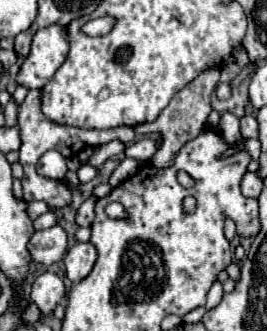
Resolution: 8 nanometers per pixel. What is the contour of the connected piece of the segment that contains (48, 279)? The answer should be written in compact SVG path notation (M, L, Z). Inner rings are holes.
M43 273L39 275L31 285L33 303L41 309L41 315L51 315L55 305L63 299L65 285L55 273Z

